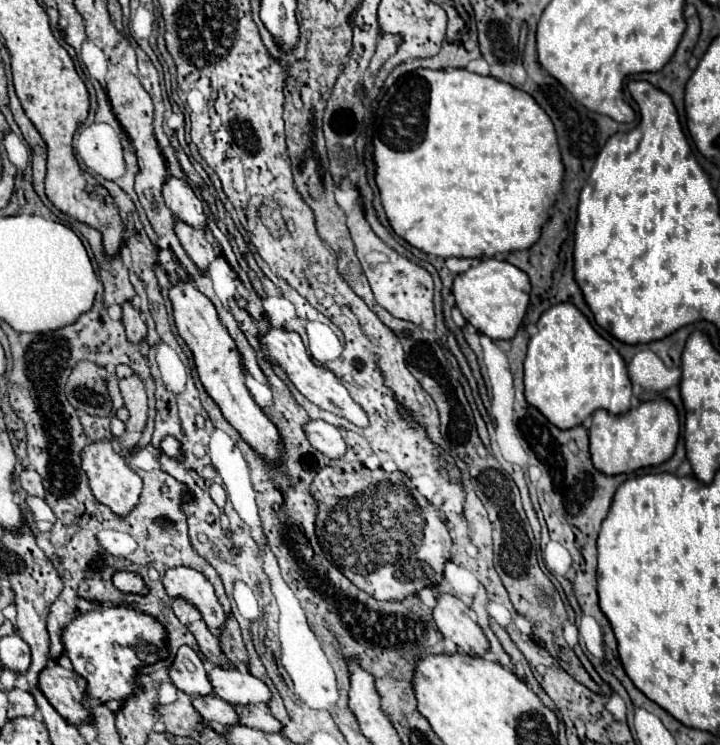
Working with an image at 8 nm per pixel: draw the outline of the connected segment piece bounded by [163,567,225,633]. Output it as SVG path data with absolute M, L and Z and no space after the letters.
M171 567L165 571L163 585L169 597L183 595L183 599L195 603L195 607L199 607L203 613L203 621L213 633L217 633L217 627L225 623L225 613L213 593L213 585L199 571L191 567Z

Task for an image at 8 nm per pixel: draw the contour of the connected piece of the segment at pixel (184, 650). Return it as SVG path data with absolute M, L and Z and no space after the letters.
M187 645L179 647L173 665L169 667L169 677L177 689L191 697L213 693L201 657Z

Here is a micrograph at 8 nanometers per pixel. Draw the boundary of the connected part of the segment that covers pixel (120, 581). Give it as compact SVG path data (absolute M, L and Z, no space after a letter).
M115 571L113 573L113 587L121 593L135 593L135 595L147 595L149 587L143 581L141 575L133 571Z

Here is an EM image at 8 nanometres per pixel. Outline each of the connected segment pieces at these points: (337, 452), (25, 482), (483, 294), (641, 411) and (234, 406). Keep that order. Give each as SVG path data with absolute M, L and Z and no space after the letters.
M321 419L317 421L309 421L303 427L309 443L321 451L323 455L327 455L329 459L339 459L345 455L345 441L341 437L341 431Z
M23 469L21 475L19 475L19 483L21 483L21 487L23 487L29 495L43 497L43 485L41 485L41 479L39 479L39 473L37 473L37 471L33 471L33 469Z
M483 257L477 267L461 273L453 281L455 305L479 333L487 335L493 341L513 339L529 305L529 277L515 265L499 261L495 257Z
M667 399L639 403L625 415L609 415L607 411L595 411L589 429L589 449L593 467L605 475L633 473L643 467L657 467L671 459L679 439L679 417L675 407Z
M177 279L169 287L169 299L173 305L173 319L177 333L183 337L183 341L189 345L199 379L205 387L205 391L213 397L213 401L219 405L223 417L241 433L241 437L265 459L277 463L277 457L283 453L283 443L279 441L277 427L265 417L261 407L253 401L251 393L245 387L245 379L241 375L241 355L235 351L233 339L227 335L227 329L221 325L217 311L213 303L193 285L193 281Z

